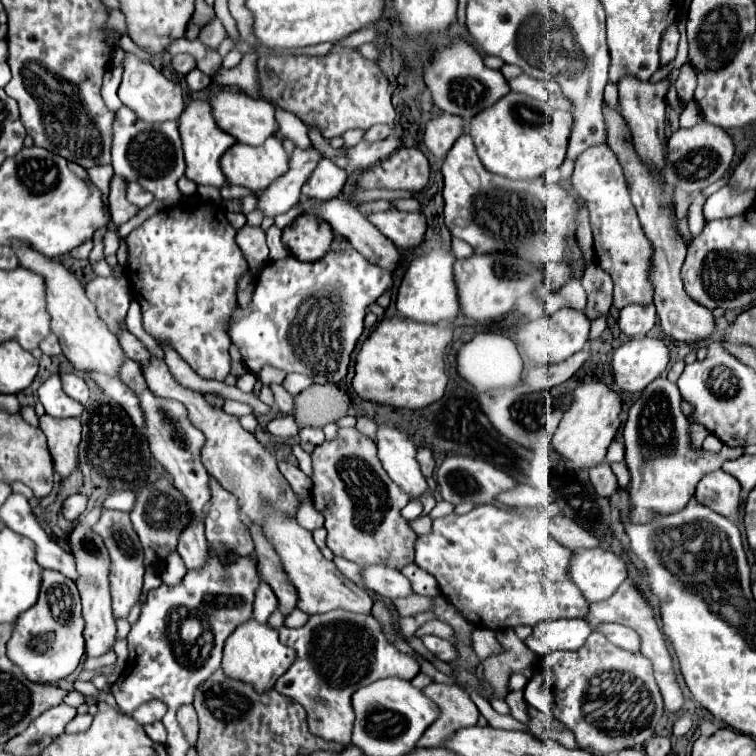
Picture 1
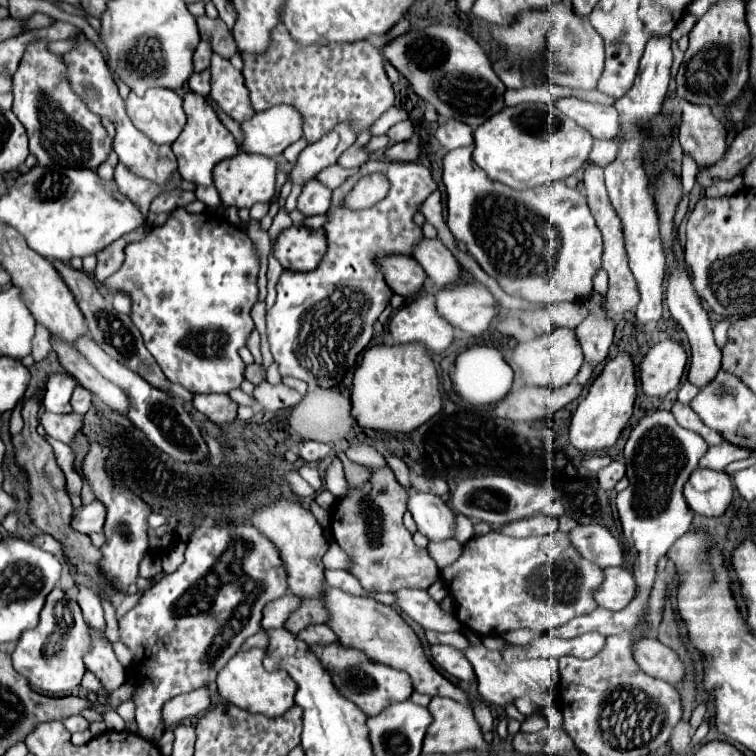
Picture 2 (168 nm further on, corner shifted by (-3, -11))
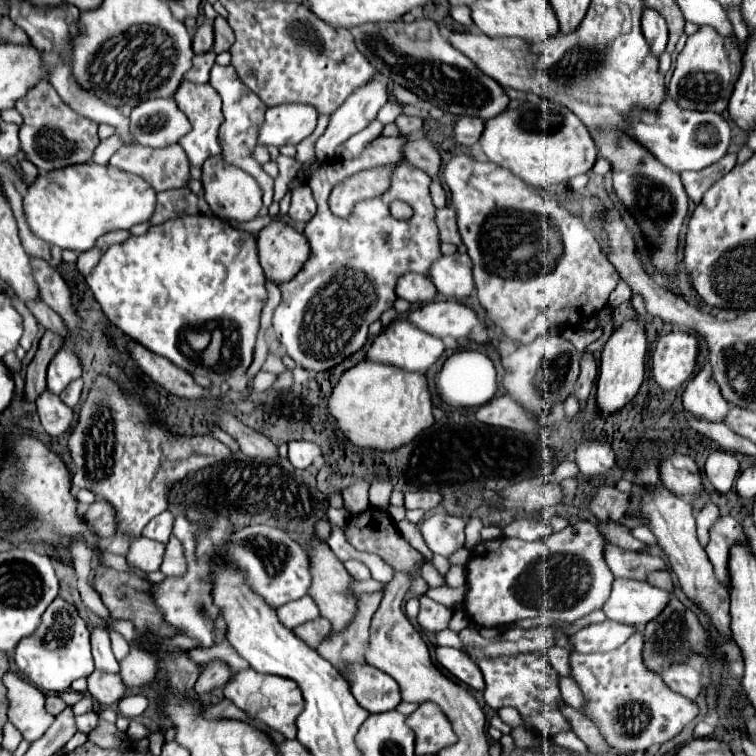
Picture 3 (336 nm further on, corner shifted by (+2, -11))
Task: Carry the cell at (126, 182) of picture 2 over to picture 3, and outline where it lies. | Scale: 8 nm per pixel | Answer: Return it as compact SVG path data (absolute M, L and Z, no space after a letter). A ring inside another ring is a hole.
M123 145L109 161L111 165L143 177L153 185L155 191L167 191L187 185L189 163L187 155L179 145L165 149L151 149L143 145Z

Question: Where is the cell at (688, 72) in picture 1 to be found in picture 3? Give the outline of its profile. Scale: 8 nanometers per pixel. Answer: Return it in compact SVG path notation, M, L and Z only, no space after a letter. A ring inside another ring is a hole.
M727 153L719 163L703 169L703 171L683 171L681 179L685 185L685 191L689 193L693 203L701 203L705 191L719 181L723 175L727 175L737 163L737 155L735 153Z

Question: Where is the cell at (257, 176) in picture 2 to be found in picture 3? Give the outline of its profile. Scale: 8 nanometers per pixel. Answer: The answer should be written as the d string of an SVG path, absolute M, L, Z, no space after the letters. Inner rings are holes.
M221 155L207 159L207 163L203 163L201 169L203 169L203 177L201 177L203 197L209 203L213 215L217 215L219 219L237 221L237 223L253 221L259 215L259 209L263 207L261 187L257 185L257 181L251 175L247 175L239 167L225 163Z

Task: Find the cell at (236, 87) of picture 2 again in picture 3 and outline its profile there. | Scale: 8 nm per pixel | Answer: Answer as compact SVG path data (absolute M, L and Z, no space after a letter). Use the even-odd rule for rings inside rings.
M213 65L211 69L211 81L209 81L215 91L221 95L223 99L223 123L219 127L219 143L223 145L223 159L247 173L251 173L253 179L257 179L261 191L263 191L262 201L265 207L271 205L273 201L273 179L263 171L263 167L253 159L253 149L257 145L257 133L259 133L259 123L263 123L263 113L267 111L267 105L263 105L263 101L245 85L241 83L239 75L235 75L235 69L231 65L223 67L223 65Z

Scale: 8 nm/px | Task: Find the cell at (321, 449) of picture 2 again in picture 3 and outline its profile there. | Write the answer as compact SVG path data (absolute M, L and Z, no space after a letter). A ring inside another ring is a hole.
M291 441L289 443L289 461L293 467L307 469L321 455L319 445L311 441Z

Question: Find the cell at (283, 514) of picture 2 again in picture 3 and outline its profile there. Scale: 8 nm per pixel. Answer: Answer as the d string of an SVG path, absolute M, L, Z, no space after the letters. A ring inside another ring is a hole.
M313 539L311 547L309 547L309 559L311 559L311 575L313 575L313 585L309 589L309 595L313 597L313 601L319 605L319 611L325 619L331 621L335 631L343 631L351 625L351 619L355 619L355 611L357 611L357 603L355 603L355 593L351 591L351 575L347 573L347 569L343 567L343 563L335 557L335 553L329 549L327 543Z

